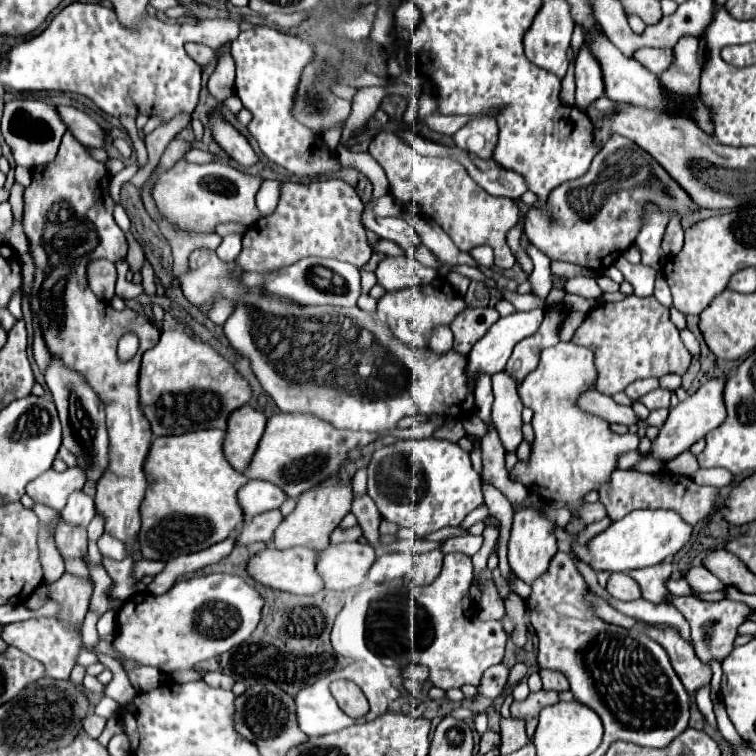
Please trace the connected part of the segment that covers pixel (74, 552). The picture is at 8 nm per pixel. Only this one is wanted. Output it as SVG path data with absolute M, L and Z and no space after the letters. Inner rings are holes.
M59 521L55 531L55 545L63 559L83 559L87 553L87 531L81 527L67 527L67 523Z

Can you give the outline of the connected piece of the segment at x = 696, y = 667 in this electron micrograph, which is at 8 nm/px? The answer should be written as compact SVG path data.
M645 625L643 633L647 637L651 637L653 641L657 641L667 651L675 673L679 675L679 679L683 681L685 689L691 695L695 693L695 689L707 685L711 681L711 669L695 657L693 647L689 647L689 643L683 641L675 629L671 629L671 627L661 629L657 625Z

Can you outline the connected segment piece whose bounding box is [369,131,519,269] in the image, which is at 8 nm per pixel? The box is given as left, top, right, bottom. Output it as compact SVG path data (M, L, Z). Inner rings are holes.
M381 131L371 141L369 155L383 167L389 179L391 195L397 201L403 201L403 195L411 193L411 201L419 205L421 211L429 215L435 223L439 223L461 251L469 251L477 245L489 245L495 253L495 265L499 269L511 269L515 265L513 253L505 247L505 233L519 219L519 209L515 201L489 195L477 183L473 183L463 165L455 163L453 159L423 157L395 133Z

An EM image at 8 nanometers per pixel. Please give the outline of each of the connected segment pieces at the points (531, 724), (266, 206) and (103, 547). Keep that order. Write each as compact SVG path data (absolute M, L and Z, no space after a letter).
M537 691L537 693L529 693L529 697L523 701L523 703L513 703L511 705L511 717L513 719L521 719L525 721L525 731L527 731L527 737L533 737L535 733L535 727L537 727L537 717L539 717L539 711L547 705L553 705L557 703L557 693L555 691Z
M263 181L259 193L257 193L257 209L261 217L267 217L275 211L277 201L279 201L279 181Z
M107 533L101 535L101 539L97 541L97 545L99 545L99 551L101 551L103 557L115 559L115 561L123 561L123 559L127 557L127 547L125 547L125 543L113 539L113 537L107 535Z

